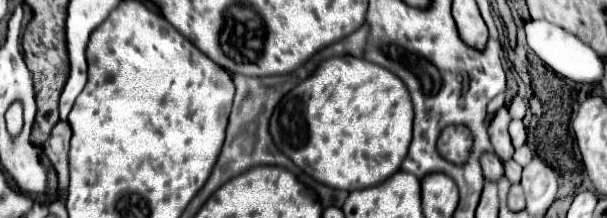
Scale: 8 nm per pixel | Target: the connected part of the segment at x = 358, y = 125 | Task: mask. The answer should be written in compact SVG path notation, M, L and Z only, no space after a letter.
M339 56L321 62L309 78L289 90L273 110L269 132L275 146L305 174L317 178L317 182L325 186L351 192L375 186L399 170L411 144L411 124L413 104L409 92L393 72L379 64L371 64L365 58Z

